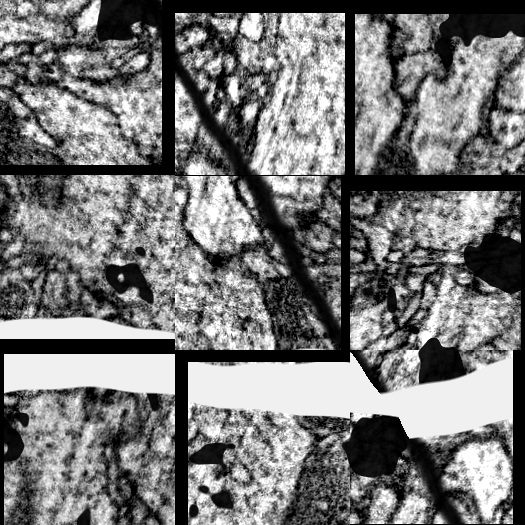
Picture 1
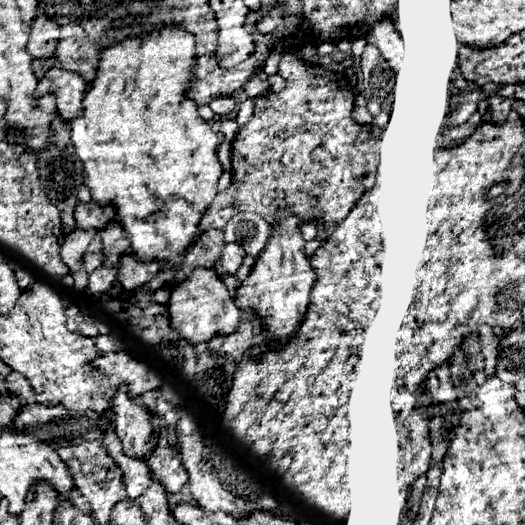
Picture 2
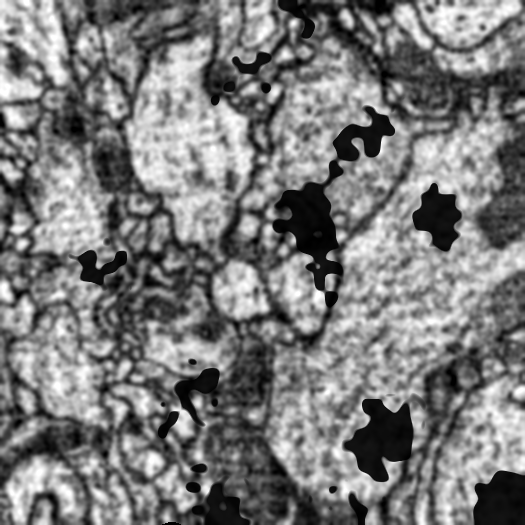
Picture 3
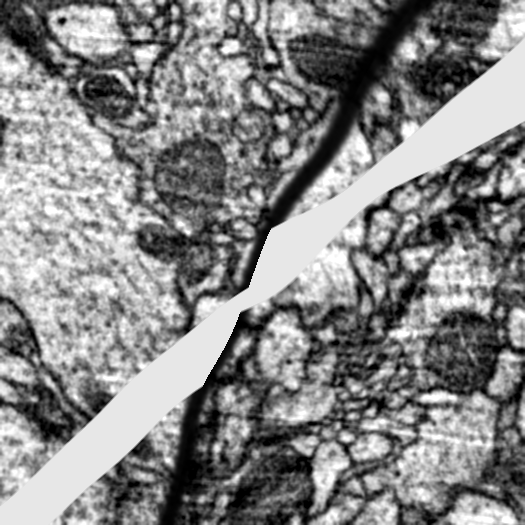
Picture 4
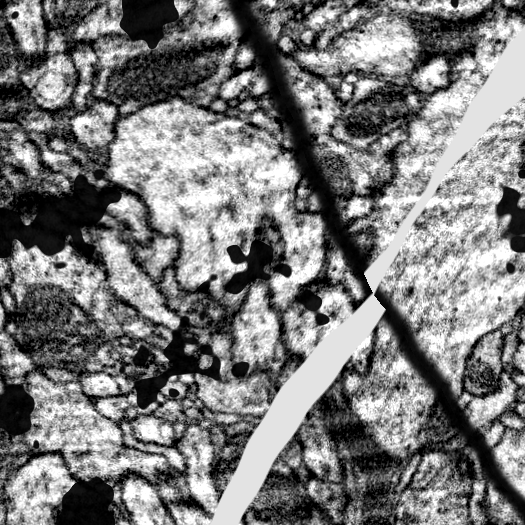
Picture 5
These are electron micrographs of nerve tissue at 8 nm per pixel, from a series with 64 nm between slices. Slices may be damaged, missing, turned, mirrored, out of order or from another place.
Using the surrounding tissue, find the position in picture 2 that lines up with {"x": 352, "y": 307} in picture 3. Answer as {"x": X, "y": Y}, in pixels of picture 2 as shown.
{"x": 327, "y": 319}

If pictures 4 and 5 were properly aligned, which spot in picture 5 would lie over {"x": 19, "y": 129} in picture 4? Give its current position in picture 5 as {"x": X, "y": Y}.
{"x": 497, "y": 150}

